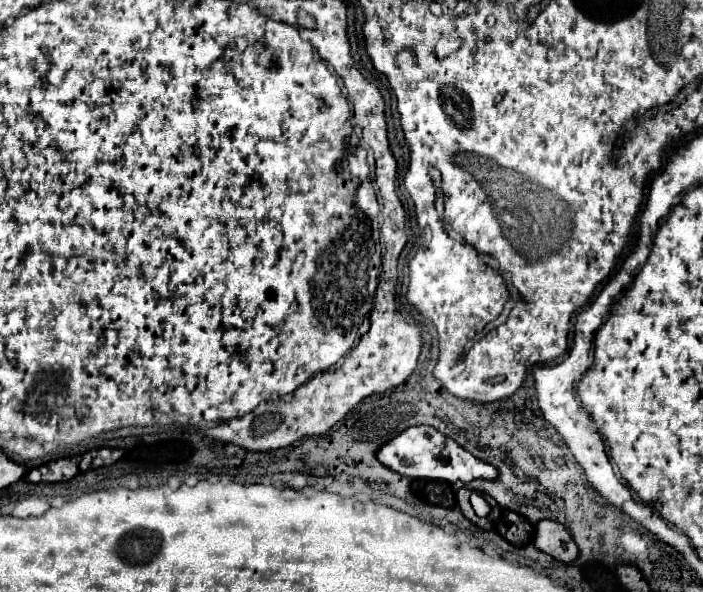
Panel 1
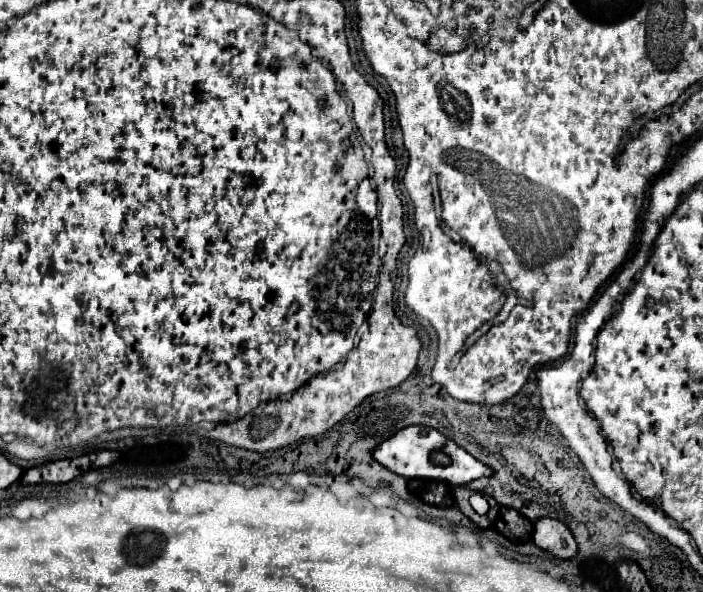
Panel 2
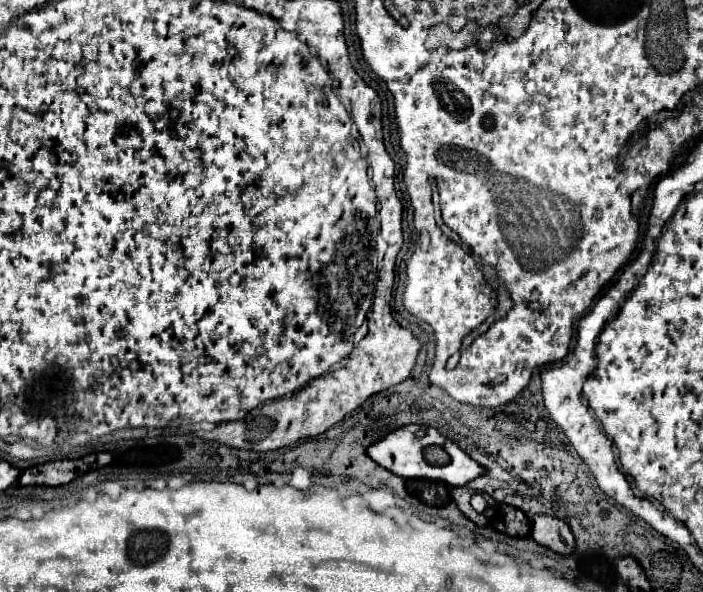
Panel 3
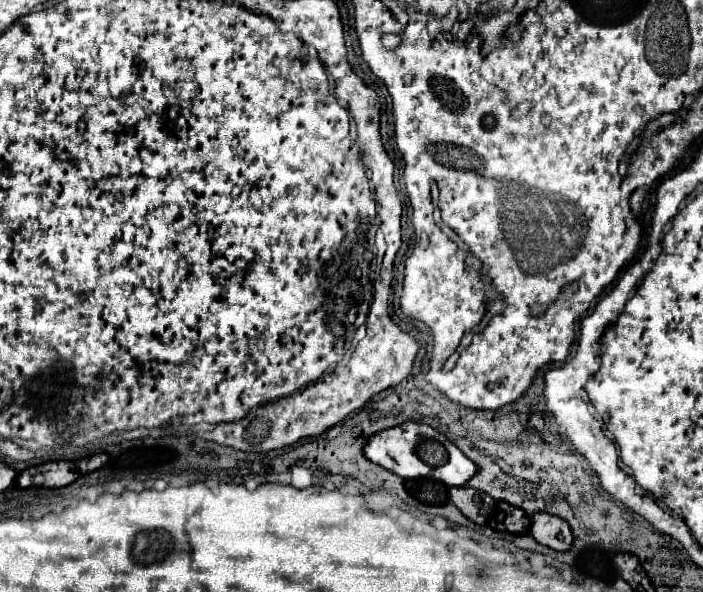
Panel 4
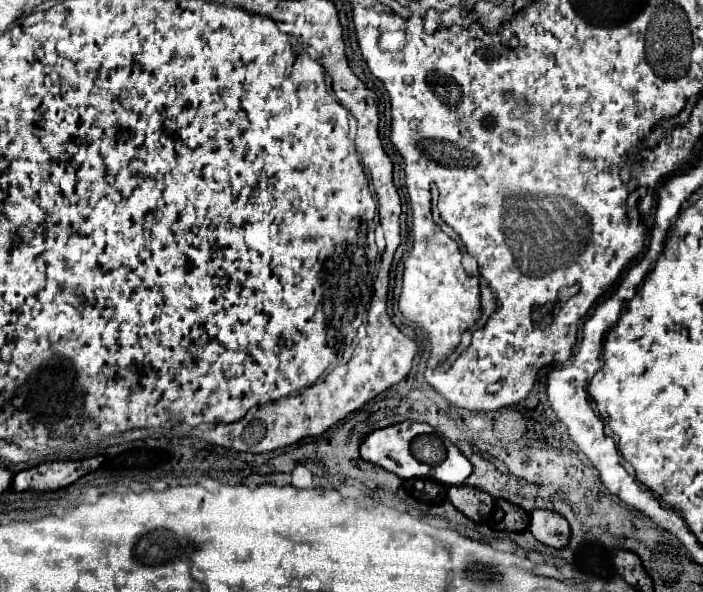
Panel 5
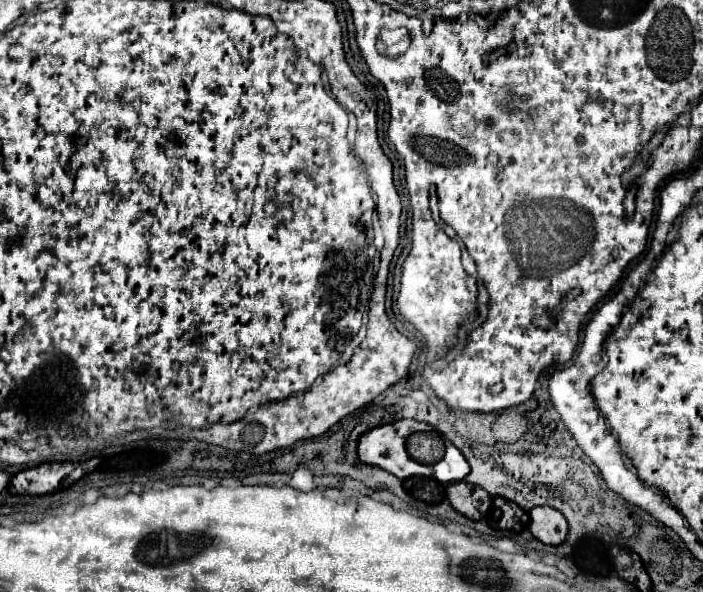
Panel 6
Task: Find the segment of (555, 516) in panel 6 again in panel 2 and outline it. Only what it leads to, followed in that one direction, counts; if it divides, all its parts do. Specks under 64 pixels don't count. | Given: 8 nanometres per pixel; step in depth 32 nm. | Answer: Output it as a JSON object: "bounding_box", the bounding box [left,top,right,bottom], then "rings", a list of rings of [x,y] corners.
{"bounding_box":[534,518,578,560],"rings":[[[540,518],[534,524],[534,544],[560,560],[570,560],[576,556],[578,548],[572,532],[560,522],[552,518]]]}

